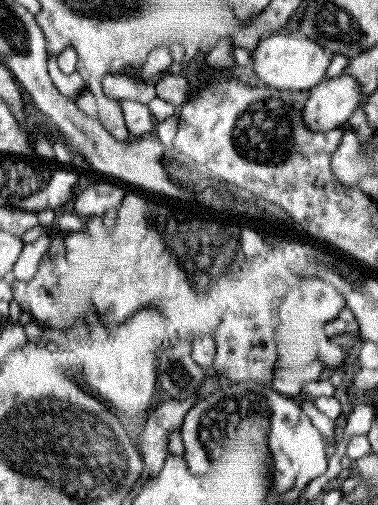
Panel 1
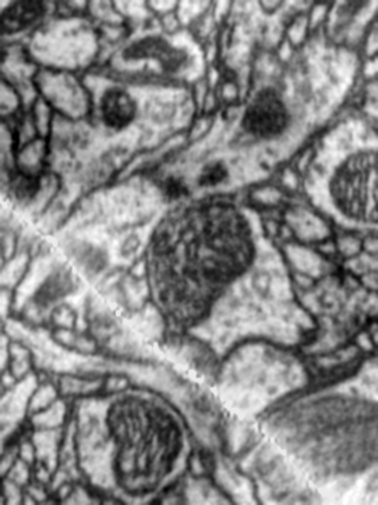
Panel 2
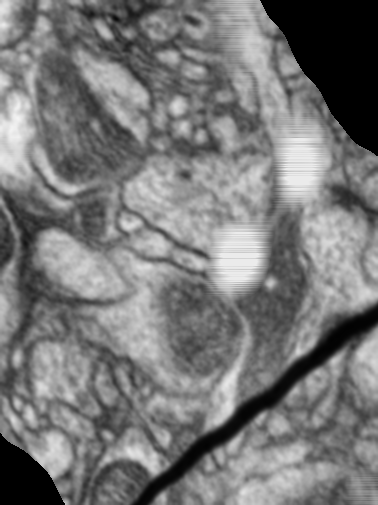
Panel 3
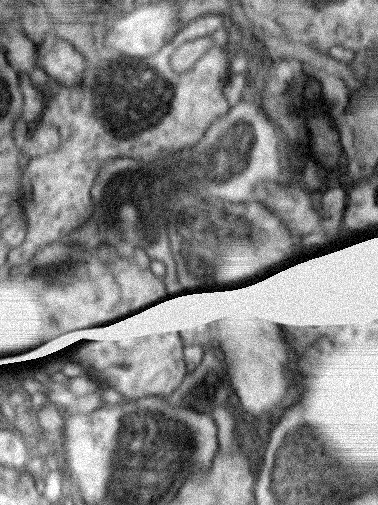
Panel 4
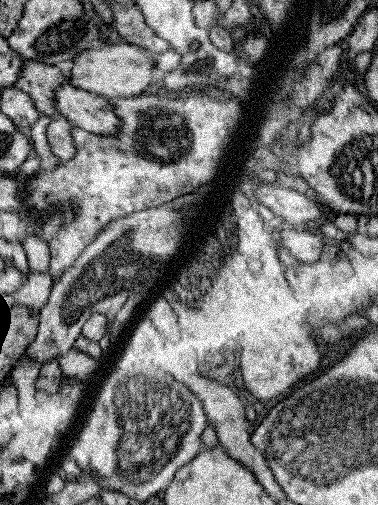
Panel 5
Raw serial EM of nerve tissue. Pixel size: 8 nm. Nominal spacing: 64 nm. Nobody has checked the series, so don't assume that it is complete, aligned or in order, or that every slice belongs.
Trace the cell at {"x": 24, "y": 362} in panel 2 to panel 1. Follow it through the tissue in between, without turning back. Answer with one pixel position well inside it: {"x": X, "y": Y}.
{"x": 370, "y": 356}

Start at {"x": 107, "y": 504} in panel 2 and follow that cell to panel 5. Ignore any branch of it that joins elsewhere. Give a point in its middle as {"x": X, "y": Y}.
{"x": 114, "y": 503}

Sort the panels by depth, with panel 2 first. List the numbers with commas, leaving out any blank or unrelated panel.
2, 5, 1, 3, 4

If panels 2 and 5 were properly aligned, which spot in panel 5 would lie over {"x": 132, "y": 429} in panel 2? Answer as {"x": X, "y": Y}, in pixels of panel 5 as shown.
{"x": 139, "y": 410}

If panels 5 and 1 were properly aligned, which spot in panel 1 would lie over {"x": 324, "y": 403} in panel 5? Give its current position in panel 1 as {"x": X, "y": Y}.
{"x": 74, "y": 418}

